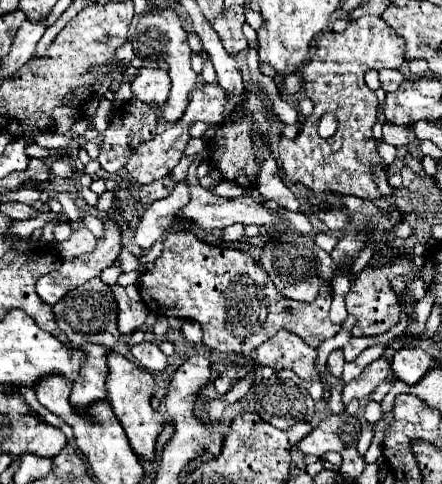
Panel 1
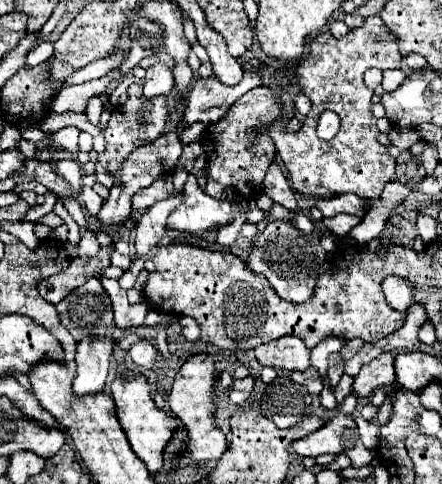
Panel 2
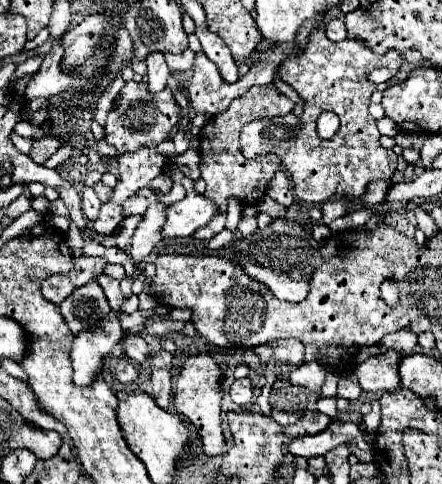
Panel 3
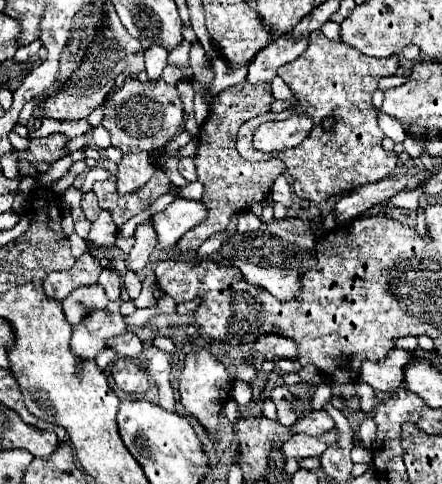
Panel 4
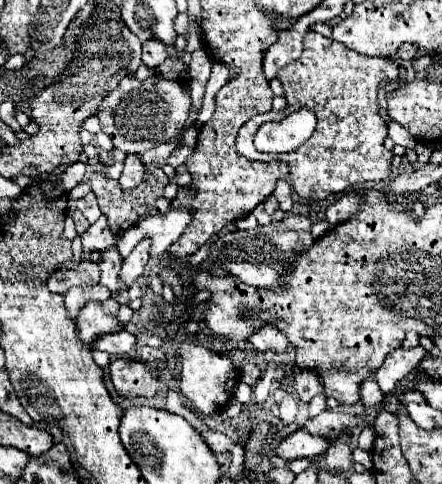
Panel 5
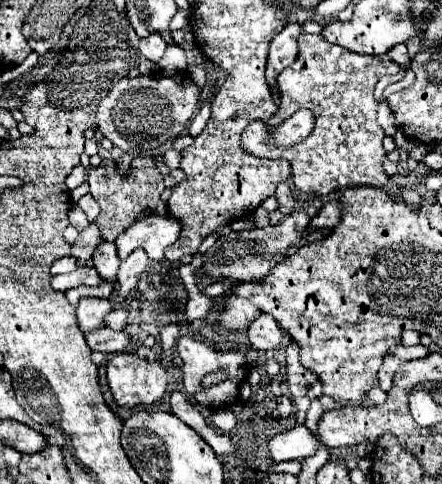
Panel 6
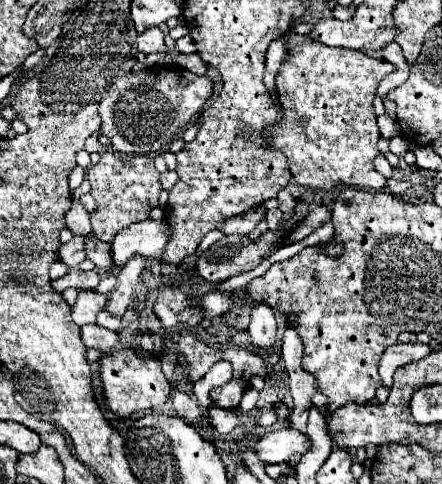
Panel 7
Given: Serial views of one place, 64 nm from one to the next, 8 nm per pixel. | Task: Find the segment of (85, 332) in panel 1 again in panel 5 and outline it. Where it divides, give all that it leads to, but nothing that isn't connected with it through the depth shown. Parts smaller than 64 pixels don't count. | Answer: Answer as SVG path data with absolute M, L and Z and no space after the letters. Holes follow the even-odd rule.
M96 284L96 286L76 286L76 288L70 288L66 292L66 310L70 312L72 318L78 316L82 304L86 304L88 300L106 300L110 298L110 290L102 284Z

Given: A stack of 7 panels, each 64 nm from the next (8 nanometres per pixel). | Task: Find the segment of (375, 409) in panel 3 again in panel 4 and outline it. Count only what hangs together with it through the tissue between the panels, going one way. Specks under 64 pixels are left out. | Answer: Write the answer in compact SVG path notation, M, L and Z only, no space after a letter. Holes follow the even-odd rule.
M368 418L368 420L364 420L364 422L360 424L358 436L360 436L360 440L364 442L364 446L370 450L372 444L374 444L374 438L376 438L376 424L374 424L372 418Z

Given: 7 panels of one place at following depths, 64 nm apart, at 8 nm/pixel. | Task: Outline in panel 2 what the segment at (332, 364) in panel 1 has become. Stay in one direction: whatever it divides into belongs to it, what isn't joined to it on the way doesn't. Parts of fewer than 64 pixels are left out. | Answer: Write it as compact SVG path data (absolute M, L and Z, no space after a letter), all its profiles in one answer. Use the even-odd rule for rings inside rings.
M336 352L336 354L330 354L330 360L328 360L328 386L334 390L340 376L344 374L344 360L342 356Z

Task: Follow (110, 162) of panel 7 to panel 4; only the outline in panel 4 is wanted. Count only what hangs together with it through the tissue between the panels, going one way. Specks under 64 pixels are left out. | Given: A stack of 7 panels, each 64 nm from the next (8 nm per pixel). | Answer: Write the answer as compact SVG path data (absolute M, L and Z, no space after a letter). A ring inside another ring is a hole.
M156 168L154 176L146 185L124 196L118 194L115 182L105 180L94 184L100 208L110 211L117 228L132 216L146 210L158 196L166 194L168 190L170 190L170 180L162 168Z

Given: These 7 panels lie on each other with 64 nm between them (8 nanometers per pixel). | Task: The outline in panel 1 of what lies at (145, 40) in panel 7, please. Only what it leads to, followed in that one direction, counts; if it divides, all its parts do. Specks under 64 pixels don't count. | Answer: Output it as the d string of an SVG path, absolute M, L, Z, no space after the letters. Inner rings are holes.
M140 68L140 74L132 82L132 94L156 108L162 108L168 100L170 76L162 68Z

